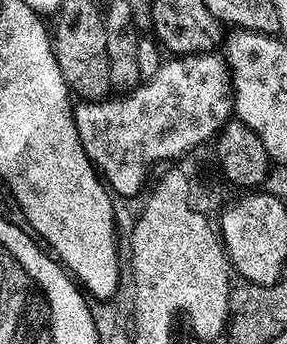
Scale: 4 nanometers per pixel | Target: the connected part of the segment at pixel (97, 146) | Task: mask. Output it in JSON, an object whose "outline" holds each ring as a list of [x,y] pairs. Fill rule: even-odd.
{"outline":[[[159,66],[148,83],[140,82],[138,87],[114,97],[76,102],[73,114],[89,161],[116,196],[138,196],[151,167],[167,163],[163,158],[163,70]]]}

